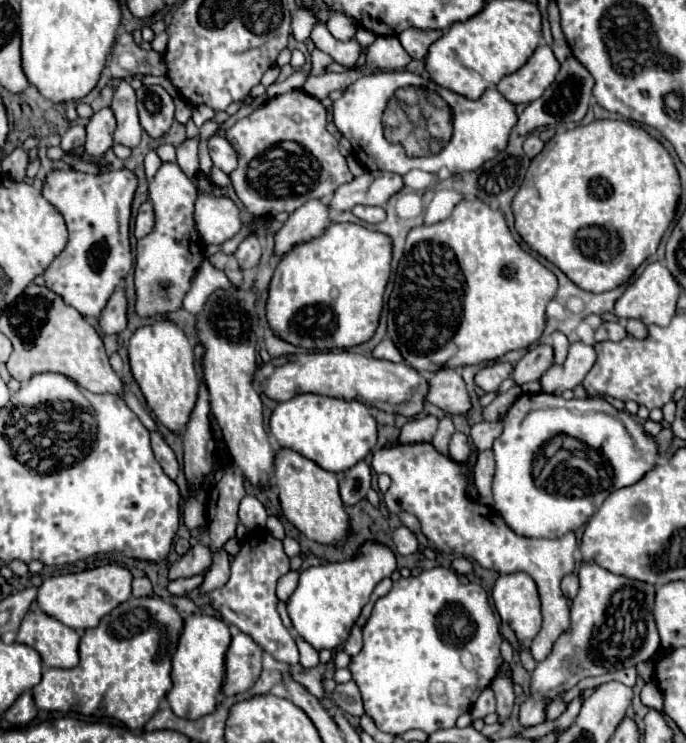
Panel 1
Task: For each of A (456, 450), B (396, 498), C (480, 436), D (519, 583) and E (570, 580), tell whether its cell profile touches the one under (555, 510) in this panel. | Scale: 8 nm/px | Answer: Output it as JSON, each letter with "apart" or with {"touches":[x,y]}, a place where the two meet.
{"A":"apart","B":{"touches":[527,536]},"C":{"touches":[498,435]},"D":"apart","E":"apart"}

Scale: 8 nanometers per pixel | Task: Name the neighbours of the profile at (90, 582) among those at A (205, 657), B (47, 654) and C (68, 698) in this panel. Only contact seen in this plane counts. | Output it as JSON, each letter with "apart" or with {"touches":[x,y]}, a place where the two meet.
{"A":"apart","B":{"touches":[58,619]},"C":{"touches":[105,614]}}

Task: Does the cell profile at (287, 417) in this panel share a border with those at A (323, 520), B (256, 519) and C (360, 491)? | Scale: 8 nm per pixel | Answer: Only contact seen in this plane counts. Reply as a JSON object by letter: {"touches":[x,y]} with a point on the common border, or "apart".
{"A":{"touches":[307,459]},"B":"apart","C":{"touches":[351,466]}}

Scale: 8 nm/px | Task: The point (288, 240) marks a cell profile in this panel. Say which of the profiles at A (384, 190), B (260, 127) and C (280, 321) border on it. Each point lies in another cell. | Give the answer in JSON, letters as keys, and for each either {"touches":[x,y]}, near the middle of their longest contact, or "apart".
{"A":{"touches":[326,207]},"B":{"touches":[305,203]},"C":{"touches":[307,241]}}

